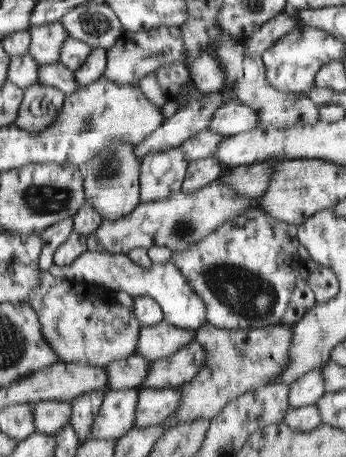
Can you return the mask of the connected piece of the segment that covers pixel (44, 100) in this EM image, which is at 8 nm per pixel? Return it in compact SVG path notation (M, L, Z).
M37 82L25 89L24 100L16 124L26 132L42 132L57 121L66 101L65 91Z

